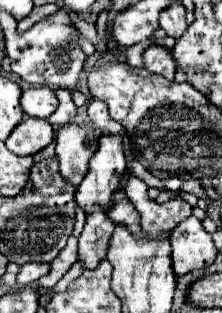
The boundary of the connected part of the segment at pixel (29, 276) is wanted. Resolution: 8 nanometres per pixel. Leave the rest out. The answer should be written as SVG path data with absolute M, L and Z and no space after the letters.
M24 264L18 272L18 282L20 284L32 284L34 280L38 280L40 276L50 272L50 264Z

